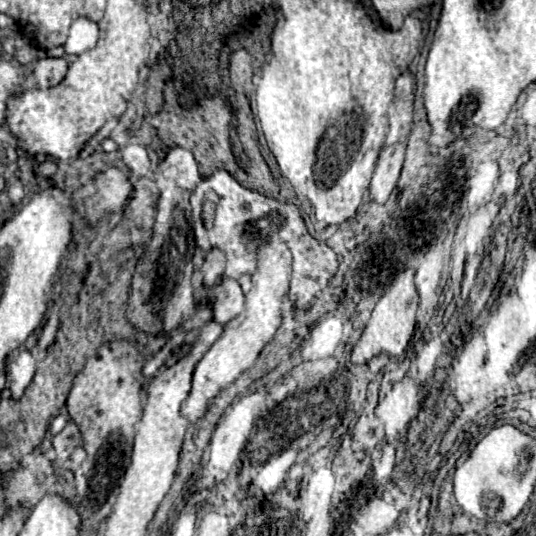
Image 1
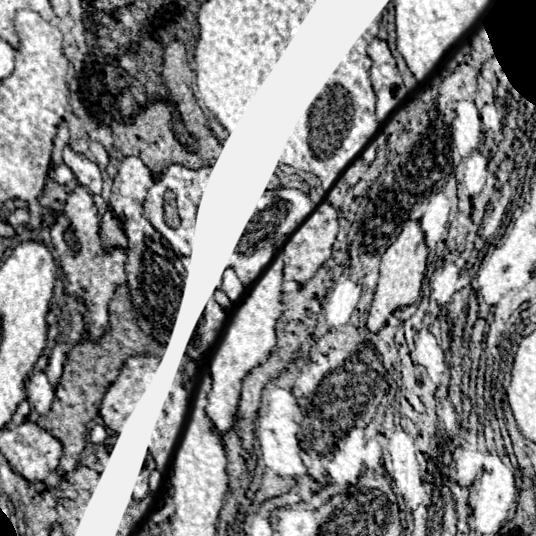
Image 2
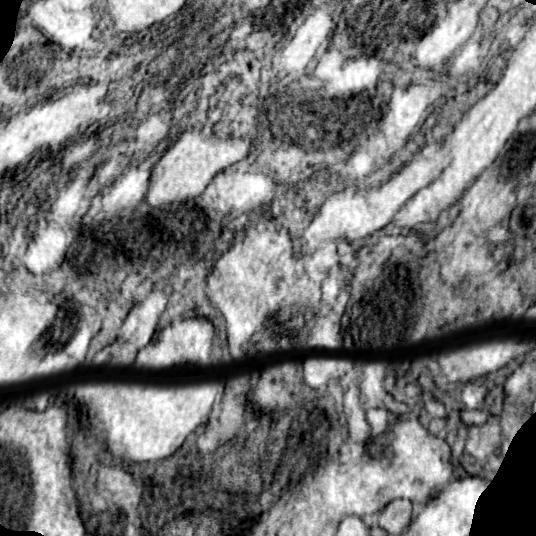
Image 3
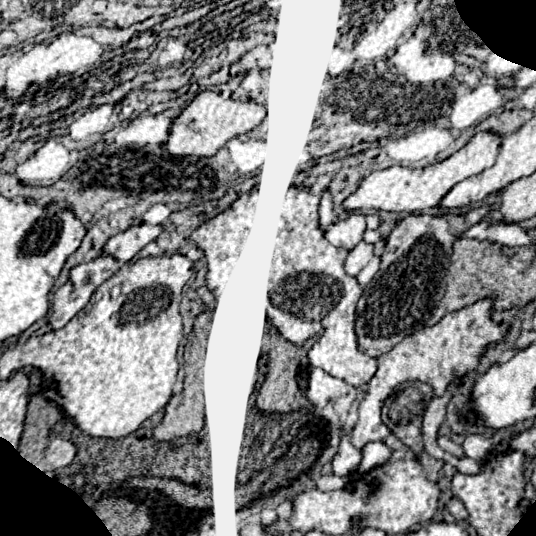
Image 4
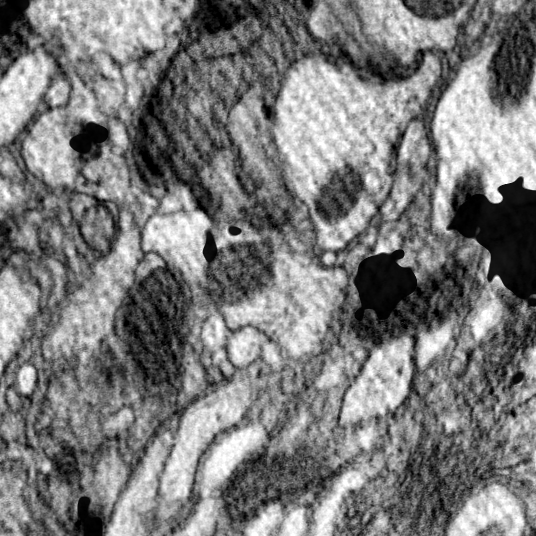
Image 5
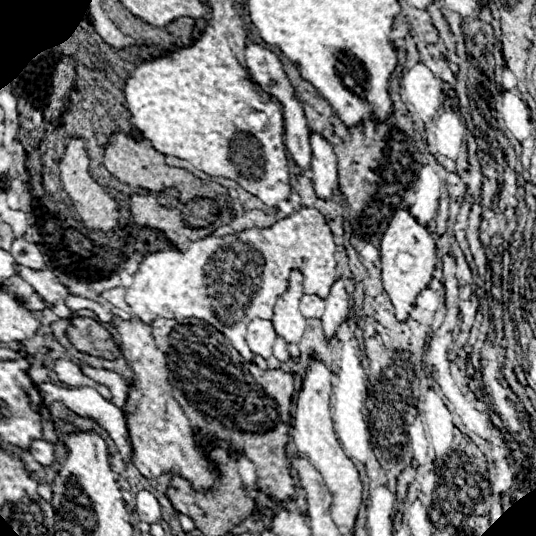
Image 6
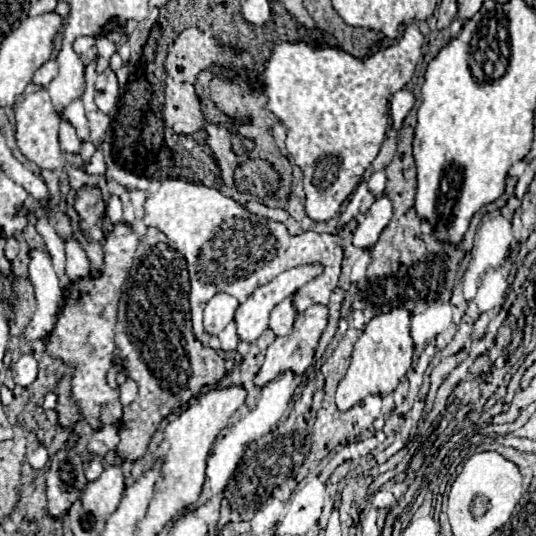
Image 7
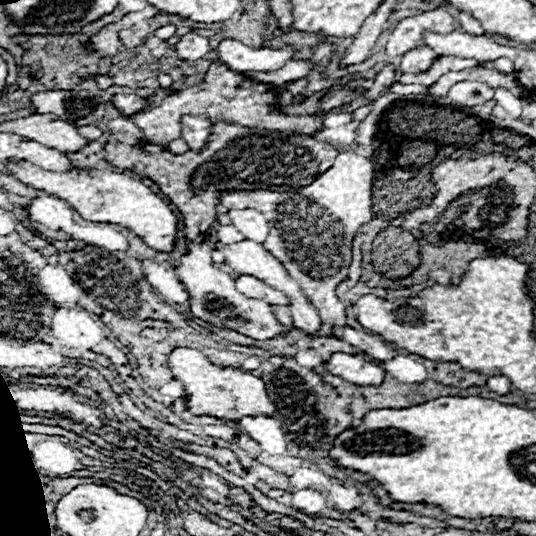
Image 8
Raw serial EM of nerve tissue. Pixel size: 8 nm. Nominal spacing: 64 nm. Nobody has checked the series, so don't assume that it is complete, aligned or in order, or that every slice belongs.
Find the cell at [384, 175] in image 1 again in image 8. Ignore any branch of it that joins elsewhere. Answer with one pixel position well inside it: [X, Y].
[351, 368]

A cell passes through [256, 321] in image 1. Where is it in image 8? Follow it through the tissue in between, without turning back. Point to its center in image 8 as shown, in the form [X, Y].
[103, 197]

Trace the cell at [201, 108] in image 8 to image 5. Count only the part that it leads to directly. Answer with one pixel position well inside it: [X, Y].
[85, 317]

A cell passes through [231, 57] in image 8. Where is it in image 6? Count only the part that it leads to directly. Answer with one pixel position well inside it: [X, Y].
[90, 401]

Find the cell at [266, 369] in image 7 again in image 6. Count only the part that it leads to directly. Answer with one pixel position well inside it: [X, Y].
[337, 309]

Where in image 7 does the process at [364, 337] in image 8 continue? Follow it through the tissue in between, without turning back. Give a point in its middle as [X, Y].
[364, 199]

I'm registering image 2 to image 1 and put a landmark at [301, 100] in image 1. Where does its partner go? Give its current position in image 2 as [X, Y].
[240, 67]

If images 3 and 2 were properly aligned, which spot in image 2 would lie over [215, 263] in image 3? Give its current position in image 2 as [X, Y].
[338, 227]

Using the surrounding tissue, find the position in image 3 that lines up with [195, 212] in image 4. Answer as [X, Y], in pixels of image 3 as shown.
[196, 260]

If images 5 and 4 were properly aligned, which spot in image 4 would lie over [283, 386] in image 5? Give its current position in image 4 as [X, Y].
[335, 173]

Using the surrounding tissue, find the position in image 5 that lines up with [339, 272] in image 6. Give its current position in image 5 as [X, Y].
[321, 348]

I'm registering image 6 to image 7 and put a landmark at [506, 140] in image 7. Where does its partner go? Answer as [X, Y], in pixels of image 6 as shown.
[373, 11]

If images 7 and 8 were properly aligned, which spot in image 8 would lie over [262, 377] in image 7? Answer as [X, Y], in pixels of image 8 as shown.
[194, 272]

